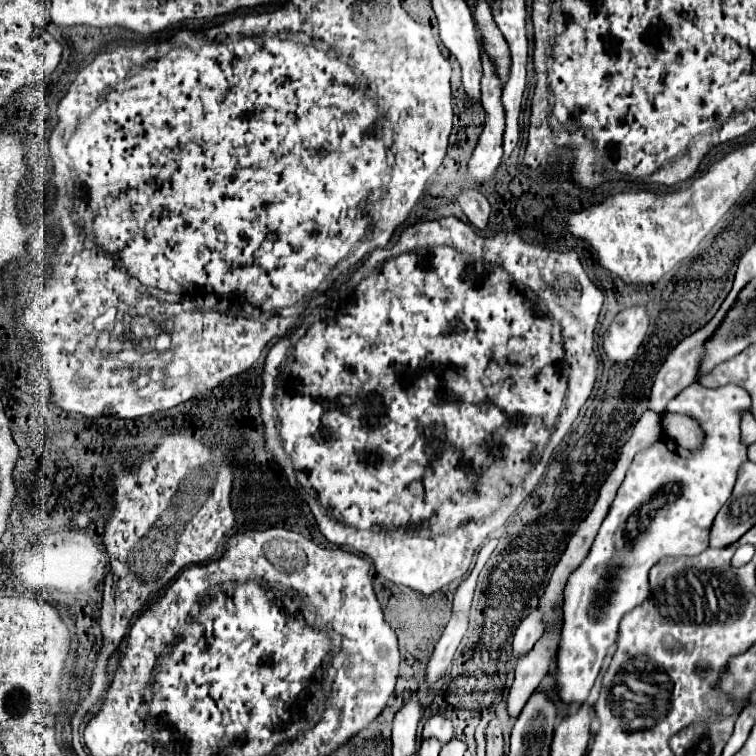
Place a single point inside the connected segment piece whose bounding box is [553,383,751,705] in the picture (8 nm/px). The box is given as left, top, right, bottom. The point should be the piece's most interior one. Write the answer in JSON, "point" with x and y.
{"point":[664,508]}

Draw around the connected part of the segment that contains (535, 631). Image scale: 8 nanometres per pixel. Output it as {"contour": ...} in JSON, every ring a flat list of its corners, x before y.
{"contour":[[533,609,531,615,527,615,515,631,513,637,515,653,519,655,523,651,529,651,535,645,535,641,543,635,543,629,545,629,545,615,541,609]]}

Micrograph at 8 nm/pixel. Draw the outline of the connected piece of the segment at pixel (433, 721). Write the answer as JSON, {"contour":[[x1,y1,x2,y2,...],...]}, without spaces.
{"contour":[[433,715,423,727,423,737,437,737,441,743,449,743,453,739,453,725,447,717]]}

